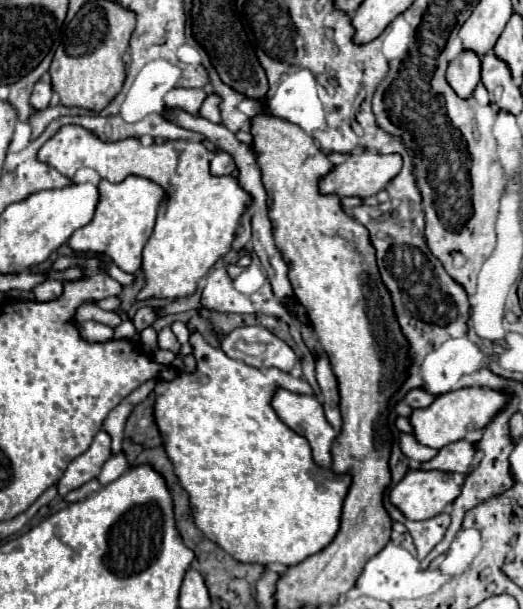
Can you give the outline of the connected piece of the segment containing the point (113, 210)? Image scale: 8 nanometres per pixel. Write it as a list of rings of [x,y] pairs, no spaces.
[[[129,175],[121,183],[111,183],[107,179],[99,181],[99,203],[95,217],[85,227],[77,229],[71,239],[77,239],[81,243],[81,253],[93,253],[103,255],[111,259],[119,269],[127,273],[135,273],[141,269],[141,253],[147,243],[147,239],[153,233],[155,217],[161,207],[161,201],[165,197],[165,191],[157,187],[157,183]]]

